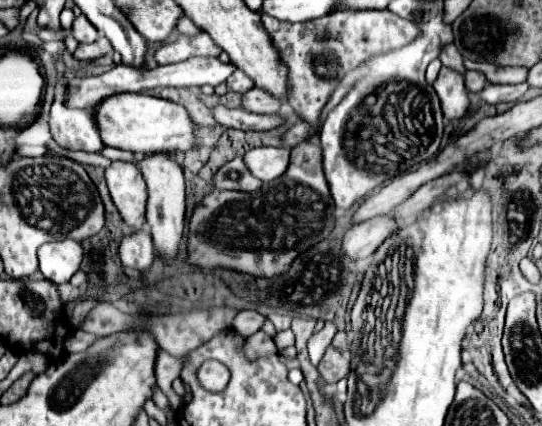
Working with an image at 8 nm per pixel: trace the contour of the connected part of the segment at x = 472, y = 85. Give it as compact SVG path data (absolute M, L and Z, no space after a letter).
M467 70L465 72L465 86L471 90L471 92L481 92L485 86L487 86L487 80L481 72L473 72L473 70Z

